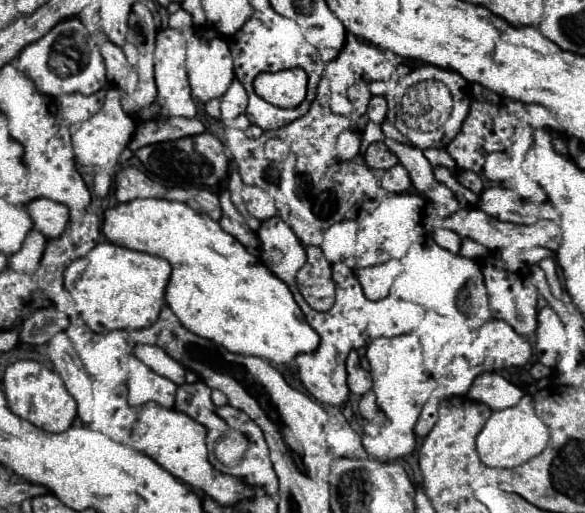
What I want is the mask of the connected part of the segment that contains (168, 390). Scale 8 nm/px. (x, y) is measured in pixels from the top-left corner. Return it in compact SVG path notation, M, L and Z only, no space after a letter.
M134 357L128 361L128 369L132 369L126 381L130 405L144 405L146 401L154 401L162 407L174 407L178 385L150 371L142 361Z

